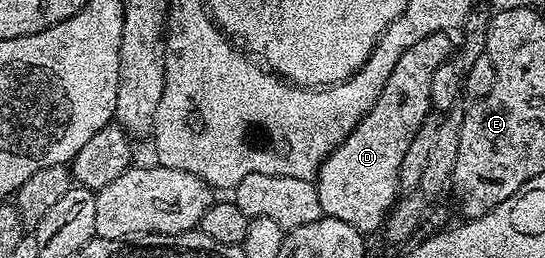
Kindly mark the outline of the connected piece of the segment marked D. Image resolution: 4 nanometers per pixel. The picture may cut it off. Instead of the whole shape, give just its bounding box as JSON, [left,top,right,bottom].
[316,32,451,232]

